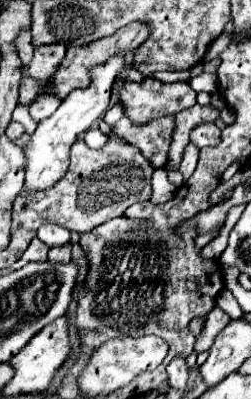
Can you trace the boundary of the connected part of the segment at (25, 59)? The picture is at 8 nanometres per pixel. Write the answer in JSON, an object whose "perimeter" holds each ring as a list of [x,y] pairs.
{"perimeter":[[[28,31],[20,33],[20,37],[16,39],[16,47],[18,47],[18,53],[20,53],[24,67],[28,67],[32,61],[32,53],[34,53],[34,47],[30,45],[30,33]]]}

